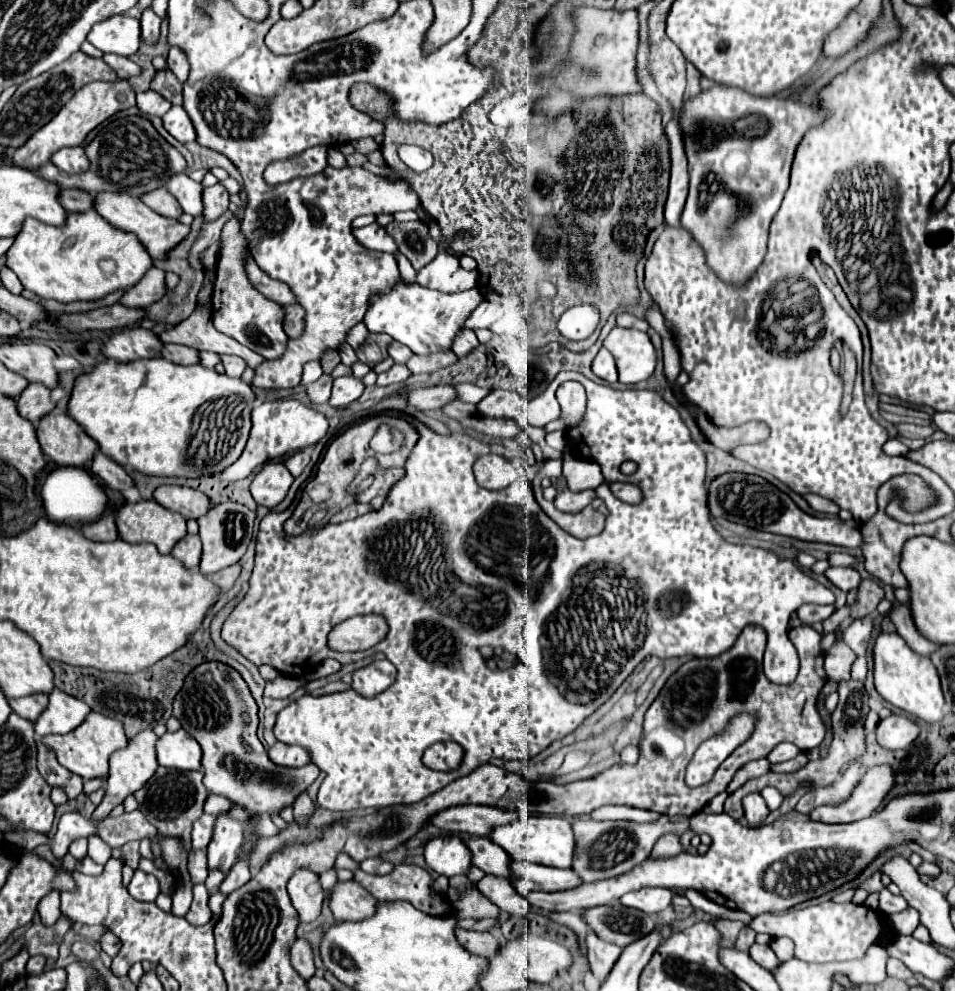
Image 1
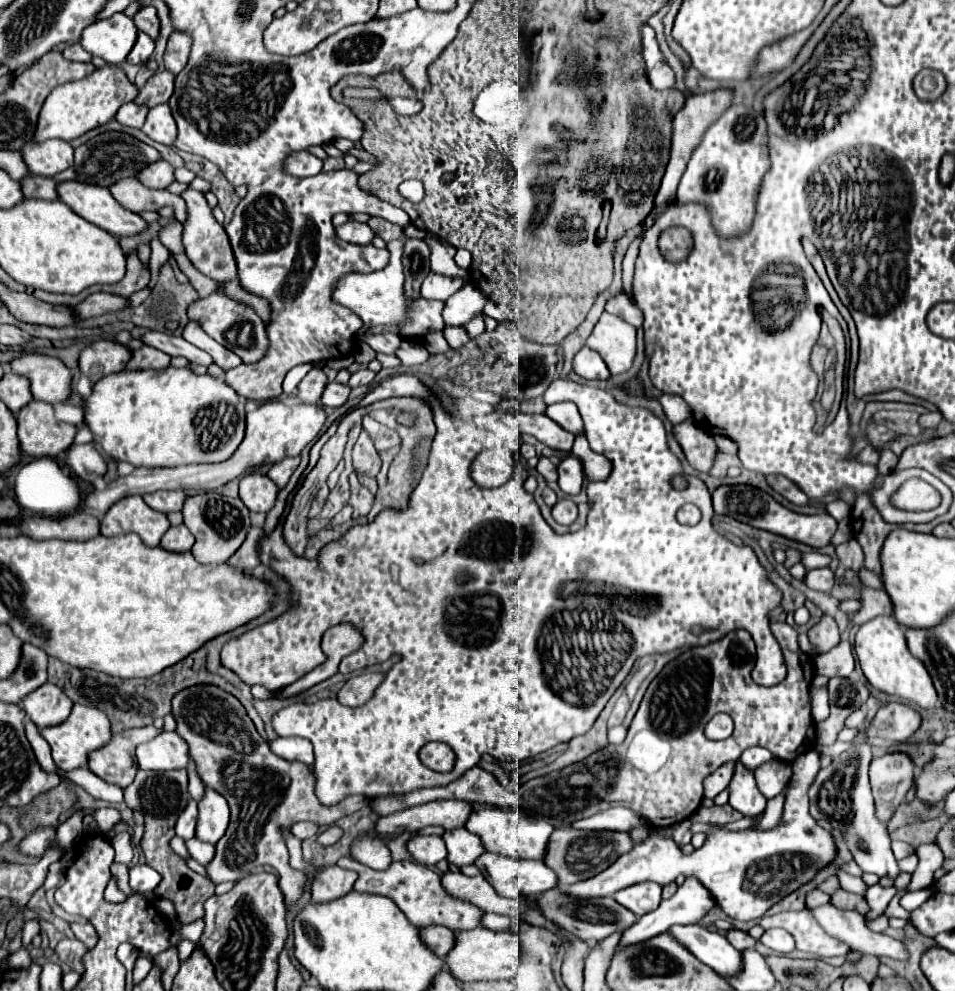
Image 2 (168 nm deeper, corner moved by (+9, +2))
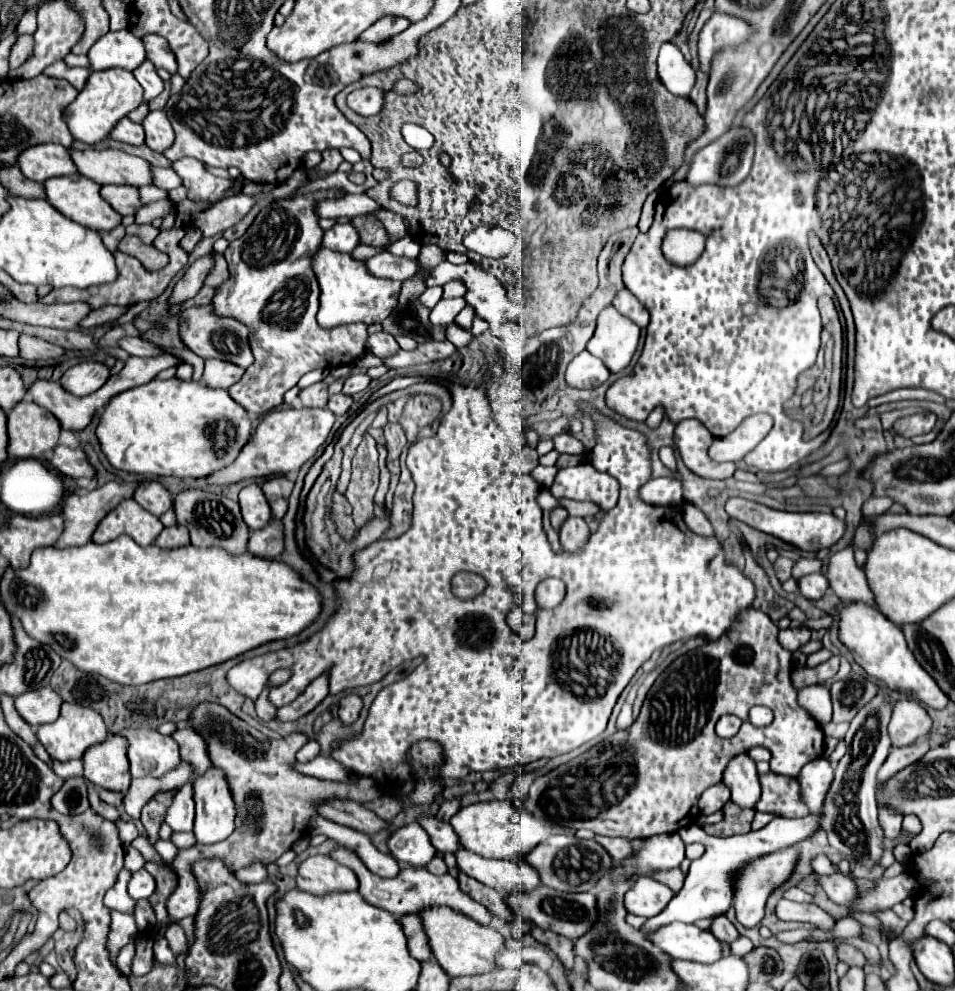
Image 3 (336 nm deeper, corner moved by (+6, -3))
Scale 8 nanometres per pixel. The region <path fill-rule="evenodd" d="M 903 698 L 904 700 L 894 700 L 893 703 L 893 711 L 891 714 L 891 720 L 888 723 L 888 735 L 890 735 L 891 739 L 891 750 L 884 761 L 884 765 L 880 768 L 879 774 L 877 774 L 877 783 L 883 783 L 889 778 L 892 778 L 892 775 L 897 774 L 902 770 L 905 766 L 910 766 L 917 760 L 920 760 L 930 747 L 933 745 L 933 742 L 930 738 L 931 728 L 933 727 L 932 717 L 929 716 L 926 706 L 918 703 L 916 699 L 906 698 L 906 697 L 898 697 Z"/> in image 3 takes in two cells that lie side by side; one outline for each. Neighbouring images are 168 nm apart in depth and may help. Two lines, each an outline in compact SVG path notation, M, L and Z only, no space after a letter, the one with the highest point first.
M898 697L903 698L904 700L894 700L893 703L893 711L891 714L891 720L888 723L888 735L890 735L891 739L891 747L903 747L903 746L911 746L914 742L918 741L923 737L930 736L931 728L933 727L932 717L929 716L926 706L918 703L916 699L906 698L906 697Z
M930 736L919 739L911 746L891 747L884 765L880 768L879 774L877 774L877 783L889 780L892 775L900 772L905 766L910 766L910 764L920 760L933 745L933 742L928 741L932 741Z

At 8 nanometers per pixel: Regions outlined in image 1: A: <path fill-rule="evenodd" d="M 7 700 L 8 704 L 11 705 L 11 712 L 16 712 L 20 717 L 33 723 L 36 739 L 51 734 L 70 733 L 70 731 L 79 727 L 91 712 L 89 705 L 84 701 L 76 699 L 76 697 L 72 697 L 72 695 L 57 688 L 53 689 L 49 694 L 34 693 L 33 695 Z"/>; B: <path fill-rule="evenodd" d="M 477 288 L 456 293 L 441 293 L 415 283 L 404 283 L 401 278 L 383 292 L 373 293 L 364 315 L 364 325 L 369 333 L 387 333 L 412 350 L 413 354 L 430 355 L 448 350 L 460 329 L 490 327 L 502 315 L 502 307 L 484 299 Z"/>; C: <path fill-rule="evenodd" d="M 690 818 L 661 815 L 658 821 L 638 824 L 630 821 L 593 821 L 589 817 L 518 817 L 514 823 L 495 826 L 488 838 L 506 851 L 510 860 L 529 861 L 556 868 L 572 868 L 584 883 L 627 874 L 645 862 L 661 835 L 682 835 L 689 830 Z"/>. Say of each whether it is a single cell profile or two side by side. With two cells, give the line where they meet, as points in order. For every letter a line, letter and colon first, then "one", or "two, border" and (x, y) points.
A: two, border (49, 694), (45, 708), (33, 724)
B: two, border (482, 301), (461, 324), (463, 327)
C: two, border (572, 819), (571, 826), (574, 843), (571, 867)

